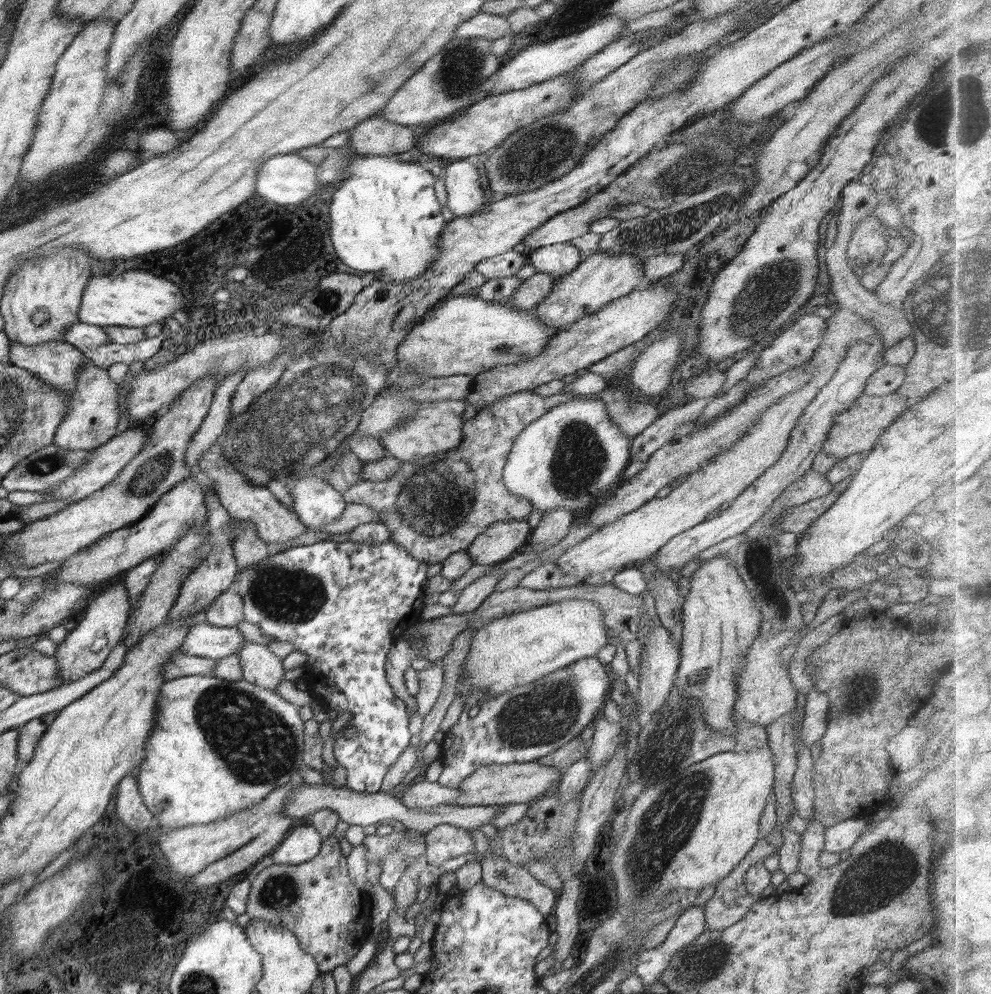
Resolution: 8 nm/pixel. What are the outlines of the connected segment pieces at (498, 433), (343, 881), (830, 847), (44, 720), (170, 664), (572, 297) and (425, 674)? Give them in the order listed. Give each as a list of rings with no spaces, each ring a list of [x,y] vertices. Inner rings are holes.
[[[532,388],[511,394],[492,406],[478,410],[476,415],[461,426],[462,444],[450,452],[434,453],[418,460],[402,463],[394,478],[386,482],[358,482],[343,493],[344,503],[364,504],[378,513],[379,521],[387,526],[389,540],[403,546],[408,554],[420,562],[439,563],[452,553],[464,551],[493,522],[527,520],[534,508],[518,498],[503,483],[503,472],[514,442],[520,432],[533,420],[546,414],[553,406],[580,394],[558,393],[550,396],[536,394]]]
[[[332,834],[323,838],[322,848],[312,860],[293,865],[273,862],[258,873],[248,889],[246,910],[248,917],[252,920],[264,920],[272,926],[292,932],[298,938],[298,943],[304,952],[314,956],[322,974],[333,971],[336,967],[346,966],[362,945],[372,937],[369,933],[371,898],[369,893],[358,889],[350,881],[346,858],[340,847],[339,837]]]
[[[849,818],[834,826],[825,827],[823,850],[840,853],[851,849],[867,825],[868,821],[864,819]]]
[[[59,712],[46,714],[34,721],[27,722],[26,725],[17,728],[17,759],[18,768],[22,768],[24,762],[28,762],[34,754],[35,746],[38,744],[39,738],[44,734],[48,725],[55,719]]]
[[[178,653],[163,664],[161,675],[166,680],[194,675],[206,675],[210,677],[213,674],[214,667],[214,659]]]
[[[594,253],[584,257],[581,264],[552,286],[549,296],[545,296],[535,306],[535,316],[546,326],[568,330],[579,318],[594,314],[609,302],[630,294],[645,284],[642,265],[644,258],[636,254]]]
[[[440,663],[428,665],[418,671],[420,690],[414,695],[417,702],[418,713],[423,718],[430,713],[436,698],[440,696],[442,684],[444,684],[444,673]]]

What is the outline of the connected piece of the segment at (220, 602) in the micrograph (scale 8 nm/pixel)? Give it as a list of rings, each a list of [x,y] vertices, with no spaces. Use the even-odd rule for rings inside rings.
[[[224,592],[209,604],[205,610],[204,622],[212,626],[236,627],[241,620],[245,620],[243,606],[244,600],[240,594]]]

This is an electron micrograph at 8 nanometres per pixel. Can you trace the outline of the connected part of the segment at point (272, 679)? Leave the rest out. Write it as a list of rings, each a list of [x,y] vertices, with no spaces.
[[[245,640],[237,652],[242,678],[268,690],[274,690],[284,676],[283,659],[278,658],[267,645]]]

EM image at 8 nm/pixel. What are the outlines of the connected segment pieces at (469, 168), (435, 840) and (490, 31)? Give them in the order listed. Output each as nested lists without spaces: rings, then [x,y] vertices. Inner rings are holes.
[[[456,160],[445,167],[448,208],[454,217],[468,216],[482,210],[486,201],[486,189],[480,187],[480,172],[476,164],[466,160]]]
[[[439,824],[423,837],[426,843],[424,856],[430,865],[440,866],[445,860],[475,850],[468,831],[451,824]]]
[[[481,13],[466,22],[462,22],[455,30],[454,36],[458,38],[482,37],[490,39],[502,38],[505,34],[512,32],[506,16]]]

